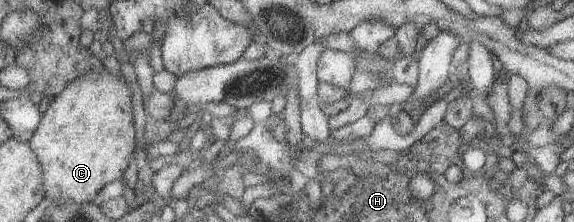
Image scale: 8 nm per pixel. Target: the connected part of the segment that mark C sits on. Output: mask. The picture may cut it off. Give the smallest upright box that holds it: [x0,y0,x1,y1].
[31,69,136,206]

